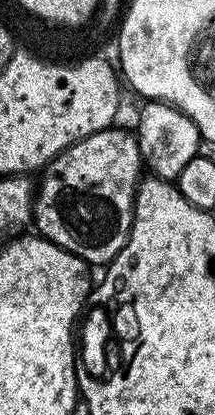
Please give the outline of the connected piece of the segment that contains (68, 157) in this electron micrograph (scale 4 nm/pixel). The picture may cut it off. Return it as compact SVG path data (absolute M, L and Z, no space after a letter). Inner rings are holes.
M110 126L100 133L92 133L92 137L84 137L78 143L73 143L69 149L61 151L51 163L46 164L46 176L42 183L40 179L37 184L32 220L37 234L68 249L88 265L109 265L126 244L130 227L134 224L134 193L138 190L143 171L144 164L137 138L129 130Z

